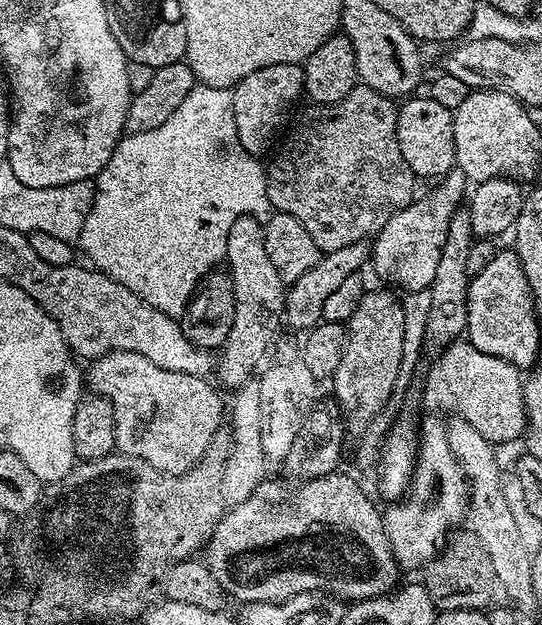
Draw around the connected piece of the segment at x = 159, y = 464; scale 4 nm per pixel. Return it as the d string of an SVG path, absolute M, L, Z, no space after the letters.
M112 350L110 354L105 354L101 358L92 359L90 370L87 370L87 386L89 386L94 395L107 398L111 408L115 412L115 440L117 441L117 450L122 454L129 454L132 458L142 458L147 464L151 464L157 470L162 470L165 474L185 474L192 466L197 463L207 452L215 432L222 429L221 422L221 394L222 391L209 383L208 377L200 378L191 376L187 372L171 372L167 368L159 368L159 364L151 364L147 356L139 356L139 352L127 352L126 350Z

